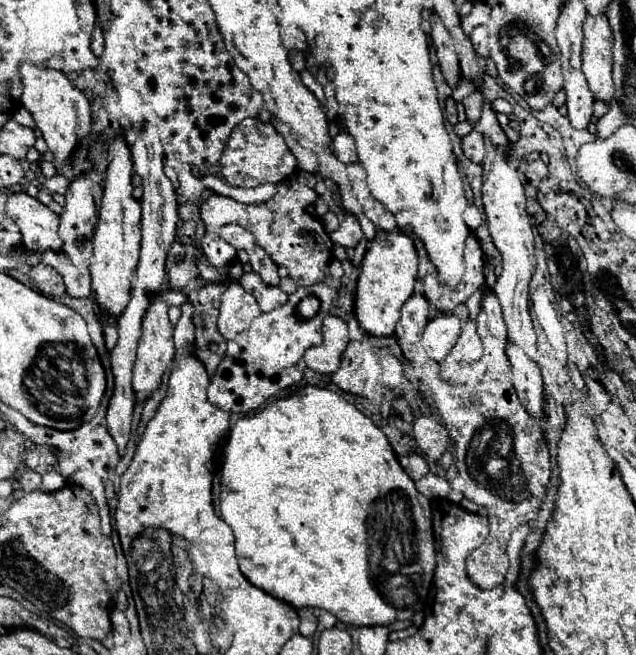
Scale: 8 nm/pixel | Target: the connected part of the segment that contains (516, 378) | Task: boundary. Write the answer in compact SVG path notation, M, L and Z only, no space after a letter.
M507 340L507 362L509 362L509 366L511 366L511 386L515 388L515 392L517 392L519 400L521 400L521 404L535 416L537 424L543 426L541 420L539 420L541 400L543 400L543 384L541 384L541 374L539 374L537 364L535 364L523 350L519 350L519 346L515 346L515 342L511 342L511 340Z

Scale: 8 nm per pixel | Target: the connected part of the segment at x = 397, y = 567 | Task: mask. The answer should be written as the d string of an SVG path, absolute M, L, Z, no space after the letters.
M306 385L298 389L295 396L275 400L269 408L261 410L255 416L242 416L230 429L223 448L221 466L221 496L219 496L220 516L235 532L235 548L239 558L239 570L243 576L265 590L267 594L291 604L293 608L317 606L329 610L343 624L349 626L388 626L395 620L413 618L429 596L435 572L435 546L433 546L433 528L431 528L431 504L419 494L413 486L413 480L407 476L403 466L397 462L395 452L387 436L345 398L328 388Z

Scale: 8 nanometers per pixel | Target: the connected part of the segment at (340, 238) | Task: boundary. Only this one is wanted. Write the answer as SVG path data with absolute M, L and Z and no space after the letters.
M345 212L339 228L331 232L331 238L333 238L333 242L337 246L345 246L345 248L353 250L357 246L357 242L363 238L363 232L361 232L355 216L349 214L349 212Z

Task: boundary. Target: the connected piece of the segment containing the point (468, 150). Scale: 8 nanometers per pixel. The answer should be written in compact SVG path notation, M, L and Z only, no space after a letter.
M473 130L467 136L463 136L463 152L475 164L483 164L483 160L485 160L485 140L483 140L483 134Z

